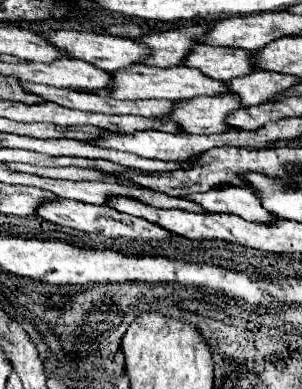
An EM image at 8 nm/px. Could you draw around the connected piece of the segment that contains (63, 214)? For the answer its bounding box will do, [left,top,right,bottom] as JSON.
[36,198,172,240]

